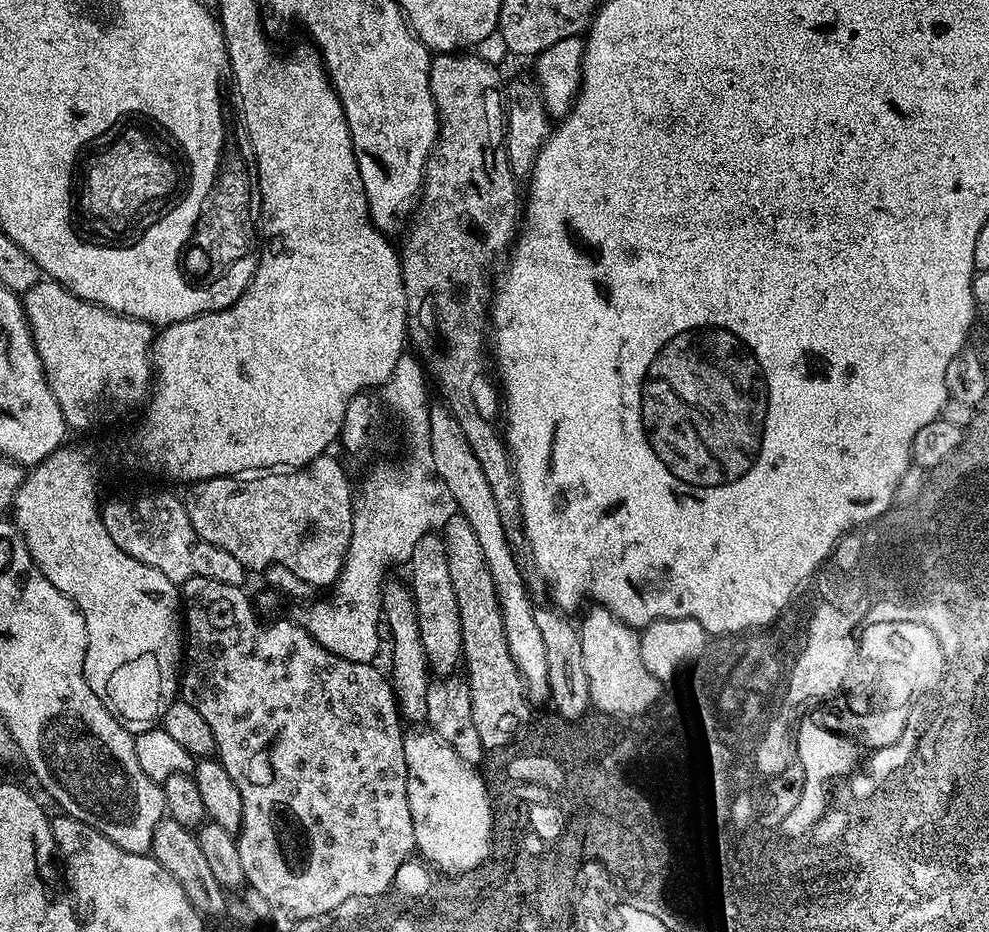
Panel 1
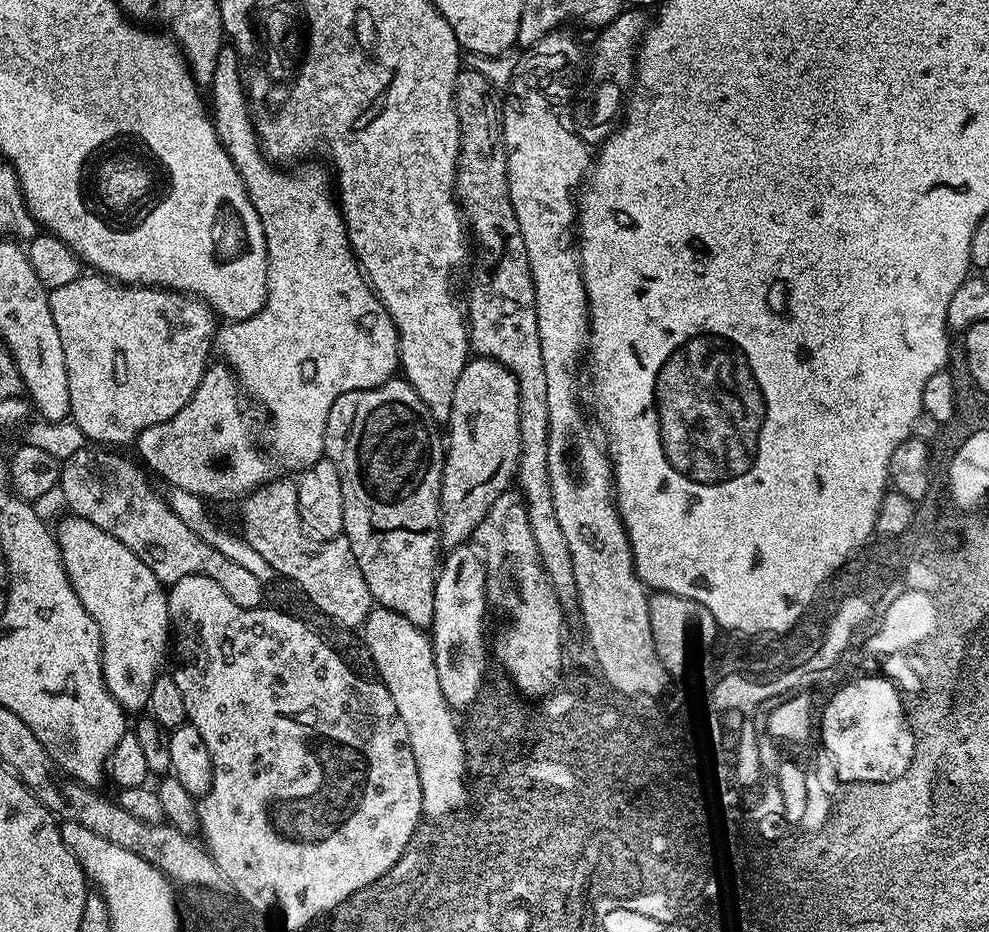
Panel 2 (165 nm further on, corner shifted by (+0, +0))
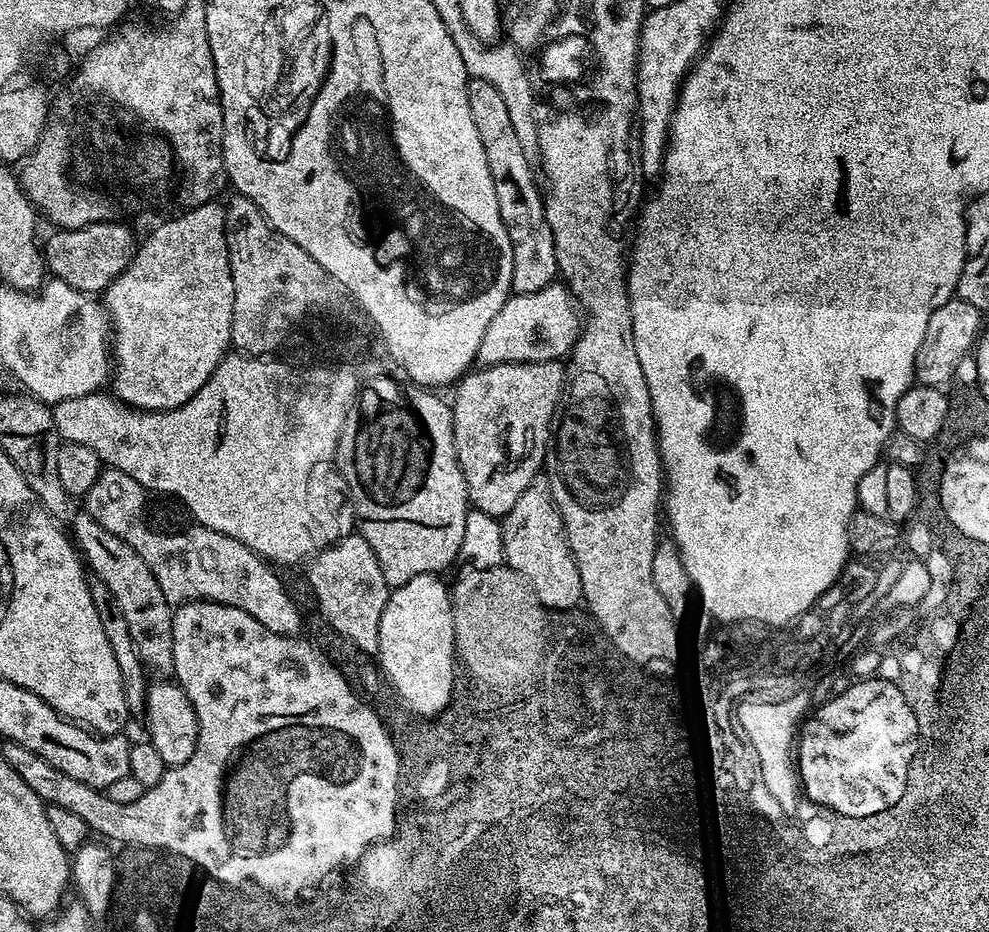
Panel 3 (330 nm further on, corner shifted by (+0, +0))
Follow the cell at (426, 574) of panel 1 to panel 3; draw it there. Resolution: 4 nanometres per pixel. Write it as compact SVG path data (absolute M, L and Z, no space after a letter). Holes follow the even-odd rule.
M547 360L480 366L461 376L454 391L456 397L450 400L454 446L466 478L471 507L475 511L503 518L545 467L550 451L550 429L557 419L558 405L566 392L565 365Z

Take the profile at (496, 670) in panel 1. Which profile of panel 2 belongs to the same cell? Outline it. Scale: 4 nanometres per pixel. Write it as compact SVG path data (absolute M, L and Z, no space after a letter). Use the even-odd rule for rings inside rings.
M509 490L494 498L494 506L486 510L486 516L478 522L474 533L474 544L482 553L484 573L487 576L487 601L493 609L501 608L508 615L508 621L496 632L496 641L491 641L490 652L504 672L516 683L524 698L530 698L540 688L542 674L552 672L557 667L557 660L564 653L560 646L560 626L564 620L562 605L552 583L540 564L538 546L534 546L534 534L530 534L530 518L524 497L519 491Z

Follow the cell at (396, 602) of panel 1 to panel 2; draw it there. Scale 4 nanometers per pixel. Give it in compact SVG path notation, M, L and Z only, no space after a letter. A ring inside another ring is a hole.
M393 378L384 384L379 384L366 390L350 390L342 394L330 406L330 414L326 418L326 438L324 439L324 454L326 459L337 468L338 478L341 482L342 500L342 522L343 539L350 542L350 550L354 550L354 562L358 562L358 570L362 570L362 578L366 578L366 586L370 586L370 594L373 601L379 607L389 608L402 618L414 622L414 626L428 630L431 629L434 618L434 586L436 585L436 574L438 571L438 561L442 556L442 545L440 542L440 483L444 473L444 453L446 451L445 441L442 439L442 432L438 429L437 421L432 419L430 410L418 398L418 394L412 385L403 378Z

